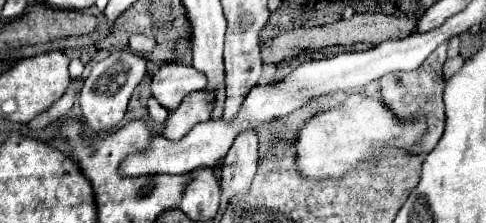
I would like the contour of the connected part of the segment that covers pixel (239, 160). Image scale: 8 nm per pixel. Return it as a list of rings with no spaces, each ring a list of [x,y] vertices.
[[[246,129],[234,139],[234,143],[224,159],[222,177],[220,177],[224,201],[230,201],[232,197],[248,191],[248,187],[256,175],[258,159],[260,159],[258,135],[256,135],[256,131]]]

